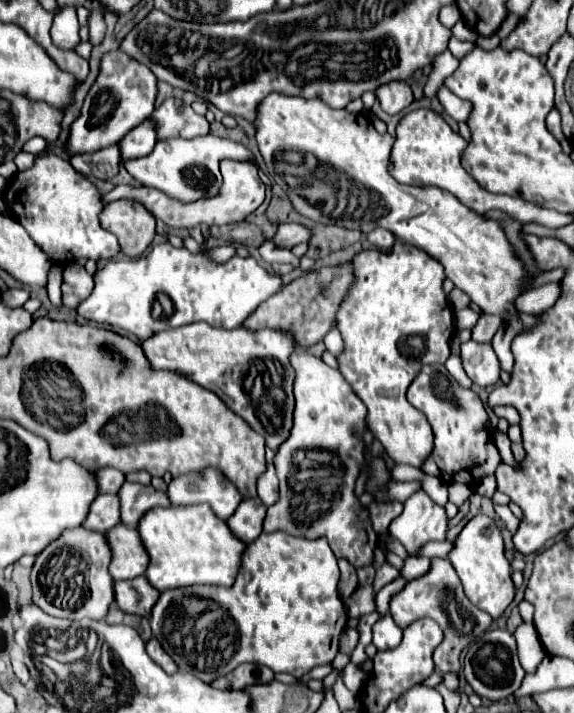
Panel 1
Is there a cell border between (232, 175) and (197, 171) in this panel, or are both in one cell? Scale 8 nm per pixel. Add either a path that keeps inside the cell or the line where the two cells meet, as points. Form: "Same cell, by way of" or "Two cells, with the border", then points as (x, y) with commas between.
Two cells, with the border (141, 185), (154, 187), (172, 198), (179, 199), (179, 201), (191, 202), (201, 200), (202, 198), (215, 196), (221, 188), (220, 160), (254, 160)

